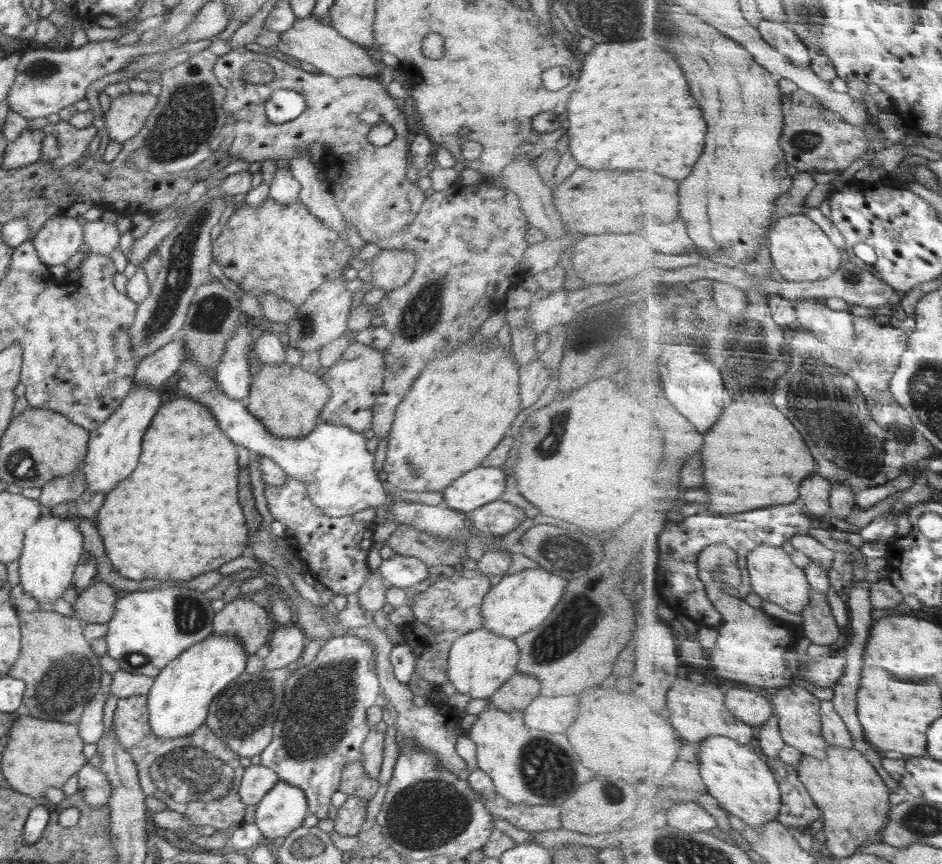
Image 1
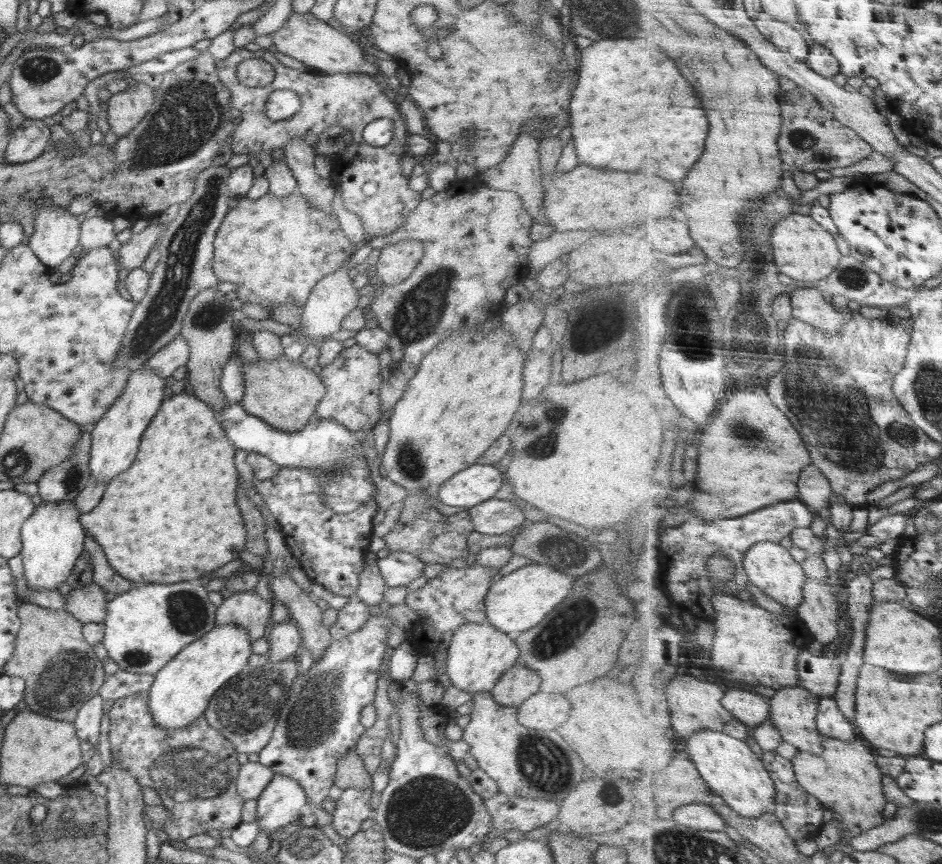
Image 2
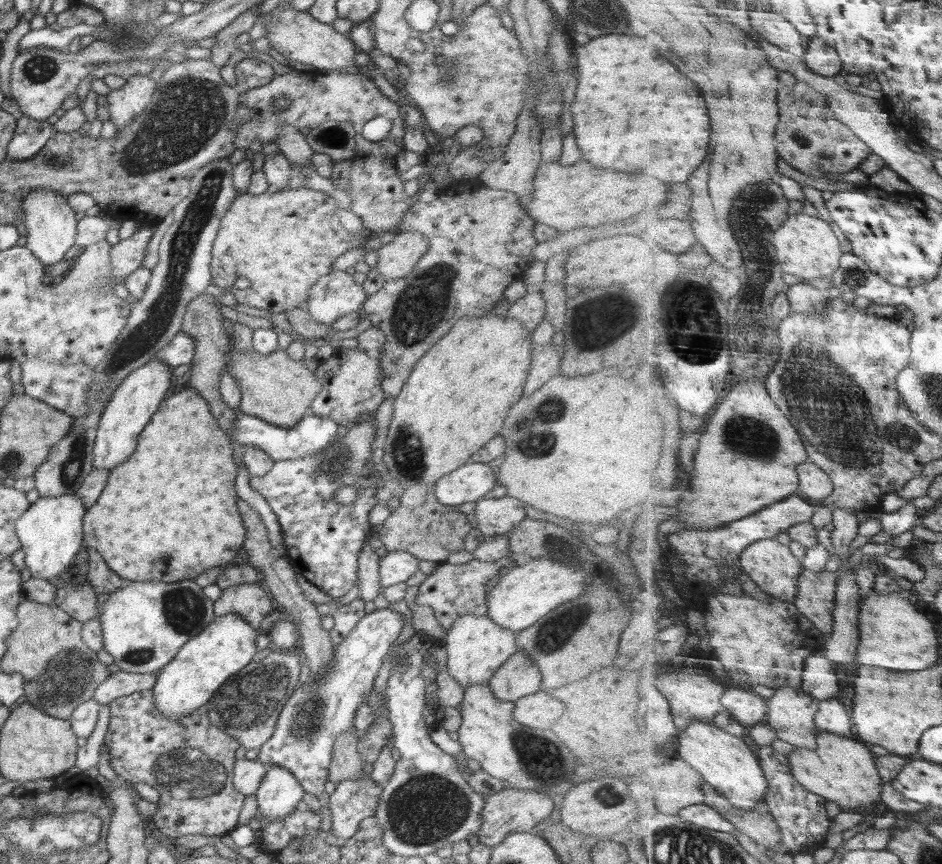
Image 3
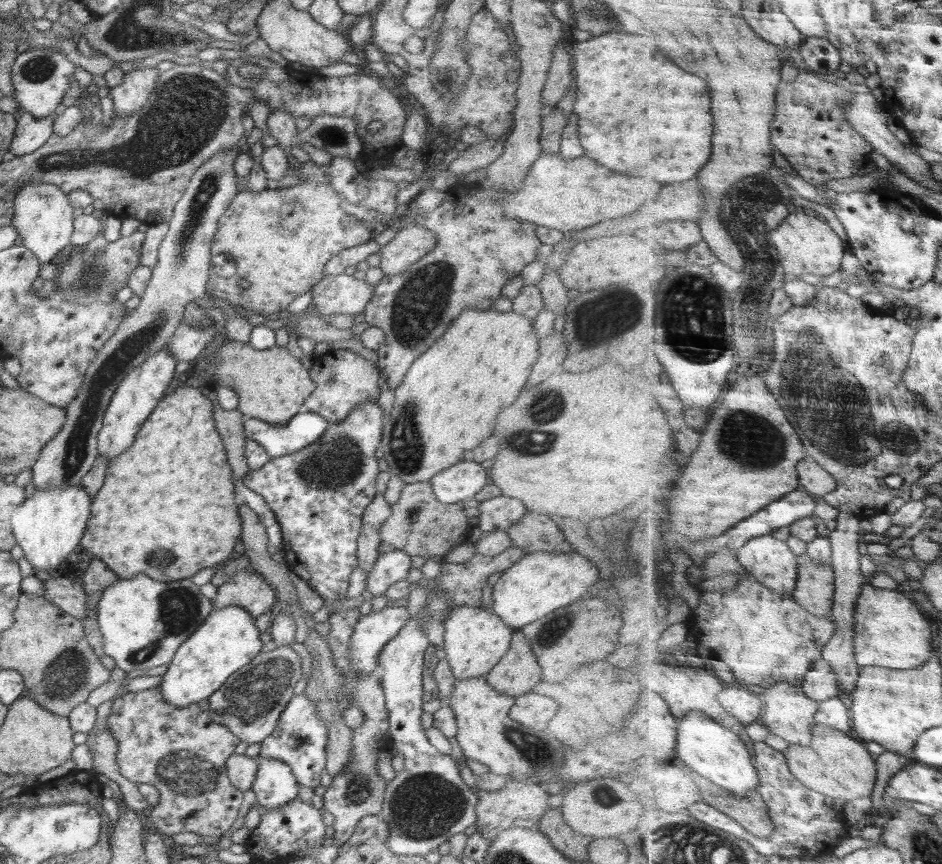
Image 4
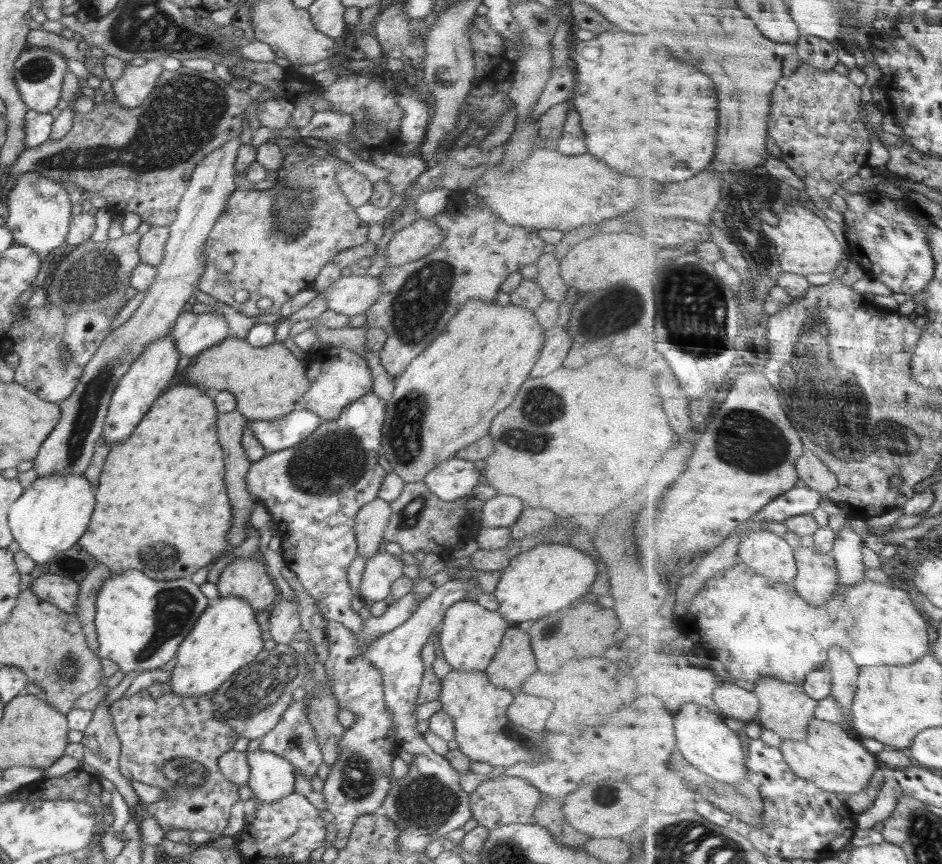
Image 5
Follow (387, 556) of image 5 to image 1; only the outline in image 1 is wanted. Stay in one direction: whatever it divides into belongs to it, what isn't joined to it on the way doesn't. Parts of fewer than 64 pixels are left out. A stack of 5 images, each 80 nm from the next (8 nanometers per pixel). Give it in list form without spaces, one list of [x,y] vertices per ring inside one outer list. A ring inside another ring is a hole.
[[[394,553],[389,559],[382,559],[378,571],[387,580],[389,587],[409,590],[428,578],[427,568],[427,564],[417,558]]]

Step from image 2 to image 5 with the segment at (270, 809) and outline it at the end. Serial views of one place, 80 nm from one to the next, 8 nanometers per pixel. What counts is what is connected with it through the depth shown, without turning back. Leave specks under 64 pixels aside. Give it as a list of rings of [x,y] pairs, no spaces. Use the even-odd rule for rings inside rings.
[[[256,750],[247,752],[250,765],[248,786],[254,792],[255,799],[262,802],[276,802],[295,792],[295,770],[288,760],[272,752]]]

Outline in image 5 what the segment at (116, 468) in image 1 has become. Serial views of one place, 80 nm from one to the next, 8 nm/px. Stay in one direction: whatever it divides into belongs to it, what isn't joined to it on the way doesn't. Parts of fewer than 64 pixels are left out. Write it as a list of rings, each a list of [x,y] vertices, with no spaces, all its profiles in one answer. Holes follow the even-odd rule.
[[[170,336],[154,340],[154,344],[148,344],[144,352],[133,360],[128,372],[118,381],[113,390],[109,410],[105,417],[105,424],[102,437],[105,438],[107,445],[112,448],[115,444],[120,444],[130,436],[130,432],[136,428],[136,424],[142,420],[142,416],[147,414],[146,410],[152,408],[158,396],[168,390],[170,380],[178,371],[178,360],[181,354],[174,346]]]

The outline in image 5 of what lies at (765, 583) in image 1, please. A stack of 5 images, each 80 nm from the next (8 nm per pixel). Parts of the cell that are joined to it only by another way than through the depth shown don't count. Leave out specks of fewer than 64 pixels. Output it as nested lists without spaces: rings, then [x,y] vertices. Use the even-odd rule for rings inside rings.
[[[768,529],[746,535],[740,542],[739,557],[755,571],[781,583],[799,575],[795,548],[786,537]]]

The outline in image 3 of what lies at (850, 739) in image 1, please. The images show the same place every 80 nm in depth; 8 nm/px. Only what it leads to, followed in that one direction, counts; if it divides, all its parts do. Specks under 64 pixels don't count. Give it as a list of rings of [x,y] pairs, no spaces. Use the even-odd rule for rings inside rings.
[[[841,698],[821,701],[821,710],[817,714],[820,730],[852,737],[855,722],[849,708]]]

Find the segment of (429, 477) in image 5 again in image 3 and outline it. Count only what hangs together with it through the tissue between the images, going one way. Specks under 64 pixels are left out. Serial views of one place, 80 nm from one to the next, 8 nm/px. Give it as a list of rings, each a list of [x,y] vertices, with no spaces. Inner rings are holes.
[[[468,462],[441,476],[435,483],[435,497],[448,506],[478,502],[498,485],[494,465]]]

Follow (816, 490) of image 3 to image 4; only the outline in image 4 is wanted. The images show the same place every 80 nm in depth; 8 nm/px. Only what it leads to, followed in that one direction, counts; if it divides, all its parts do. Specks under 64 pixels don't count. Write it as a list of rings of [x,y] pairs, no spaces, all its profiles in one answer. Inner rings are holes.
[[[809,455],[797,467],[801,473],[802,488],[816,497],[824,498],[838,488],[836,477],[819,462],[816,462],[813,456]]]

